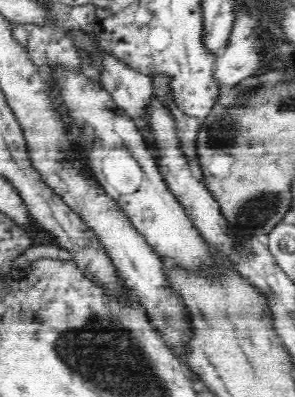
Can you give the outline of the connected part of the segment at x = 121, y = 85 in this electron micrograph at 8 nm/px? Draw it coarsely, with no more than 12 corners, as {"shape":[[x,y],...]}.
{"shape":[[107,55],[104,87],[146,141],[164,155],[152,123],[152,79]]}

